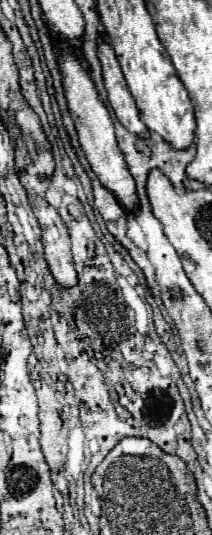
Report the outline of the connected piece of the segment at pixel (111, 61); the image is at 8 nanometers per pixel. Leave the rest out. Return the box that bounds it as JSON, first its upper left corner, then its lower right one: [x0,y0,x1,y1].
[99,41,151,139]

